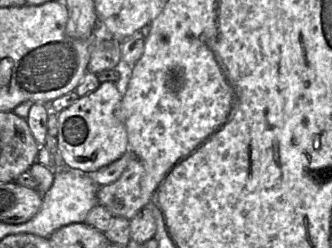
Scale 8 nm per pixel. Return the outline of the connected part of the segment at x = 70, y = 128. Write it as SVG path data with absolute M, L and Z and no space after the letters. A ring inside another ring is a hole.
M103 82L95 91L58 113L58 147L67 167L89 174L129 151L127 130L117 117L122 98L114 82Z

